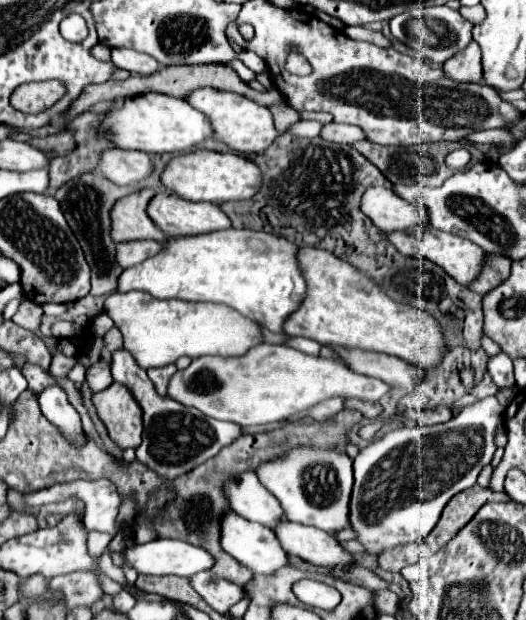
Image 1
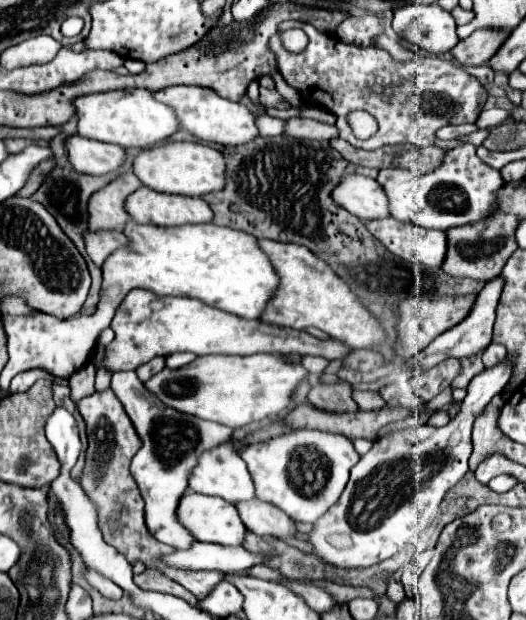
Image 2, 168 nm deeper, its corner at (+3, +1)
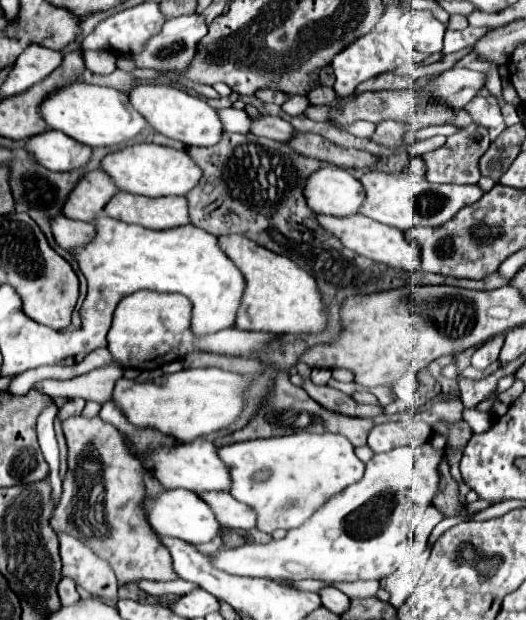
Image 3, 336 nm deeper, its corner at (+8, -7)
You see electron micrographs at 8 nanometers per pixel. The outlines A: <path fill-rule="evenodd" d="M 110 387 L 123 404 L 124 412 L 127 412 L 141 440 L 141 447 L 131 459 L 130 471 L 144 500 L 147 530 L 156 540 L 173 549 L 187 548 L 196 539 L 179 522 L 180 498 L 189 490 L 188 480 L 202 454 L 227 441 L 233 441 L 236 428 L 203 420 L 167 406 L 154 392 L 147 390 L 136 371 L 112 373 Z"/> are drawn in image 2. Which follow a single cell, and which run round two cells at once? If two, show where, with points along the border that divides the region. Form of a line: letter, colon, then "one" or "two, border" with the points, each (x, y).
A: one

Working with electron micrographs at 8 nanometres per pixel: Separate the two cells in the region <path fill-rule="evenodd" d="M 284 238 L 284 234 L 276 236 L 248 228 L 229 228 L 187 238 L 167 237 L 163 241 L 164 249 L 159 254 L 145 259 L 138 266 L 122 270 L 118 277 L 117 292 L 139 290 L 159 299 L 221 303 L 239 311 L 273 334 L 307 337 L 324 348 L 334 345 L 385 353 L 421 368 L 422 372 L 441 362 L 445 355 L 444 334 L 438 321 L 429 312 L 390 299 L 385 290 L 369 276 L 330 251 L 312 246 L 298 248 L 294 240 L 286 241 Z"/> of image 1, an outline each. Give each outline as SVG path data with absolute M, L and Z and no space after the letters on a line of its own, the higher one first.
M229 228L187 238L167 237L163 241L164 249L159 254L145 259L138 266L122 270L118 277L117 292L139 290L159 299L221 303L239 311L244 317L259 323L273 334L284 334L282 325L291 313L299 309L306 295L306 281L298 268L298 247L294 240L286 241L284 238L284 234L276 236L270 232L248 228Z
M303 246L298 248L297 260L298 268L306 281L306 295L299 309L291 313L282 325L284 334L288 337L307 337L320 343L324 348L327 345L334 345L385 353L421 368L422 372L441 362L445 355L444 334L438 326L438 321L429 312L419 311L411 305L390 299L385 290L369 276L330 251Z

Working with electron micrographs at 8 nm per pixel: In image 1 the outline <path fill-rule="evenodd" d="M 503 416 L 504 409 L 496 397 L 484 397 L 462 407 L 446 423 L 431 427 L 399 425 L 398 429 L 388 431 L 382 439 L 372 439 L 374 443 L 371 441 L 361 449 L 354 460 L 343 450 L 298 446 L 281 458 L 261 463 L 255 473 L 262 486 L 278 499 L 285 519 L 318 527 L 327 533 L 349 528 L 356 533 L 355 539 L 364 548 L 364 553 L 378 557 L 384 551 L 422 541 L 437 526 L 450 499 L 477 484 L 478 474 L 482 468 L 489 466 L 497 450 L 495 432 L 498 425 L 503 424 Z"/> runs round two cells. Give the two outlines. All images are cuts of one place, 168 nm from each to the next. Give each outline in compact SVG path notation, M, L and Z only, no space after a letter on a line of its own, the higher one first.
M495 396L484 397L484 399L479 399L471 405L466 405L462 407L456 415L453 415L446 423L439 423L432 425L431 427L406 427L399 425L398 429L394 431L388 431L382 439L376 437L378 441L372 439L367 447L361 449L356 455L356 458L353 460L353 478L354 484L352 487L352 494L350 497L349 503L349 529L354 531L356 541L362 545L364 548L364 553L378 557L380 553L384 551L390 551L390 549L395 549L406 545L406 543L414 543L414 541L422 541L424 537L431 533L434 529L434 526L437 526L438 520L440 520L442 511L444 507L449 503L450 499L453 499L454 495L465 491L469 487L472 487L474 484L477 484L477 478L482 468L489 466L492 462L492 456L494 456L494 451L497 447L495 444L495 432L498 428L498 425L503 424L504 409L499 405L498 400Z
M298 446L281 458L261 463L255 473L262 486L278 499L285 519L318 527L327 533L349 528L349 503L354 478L353 459L345 451Z

